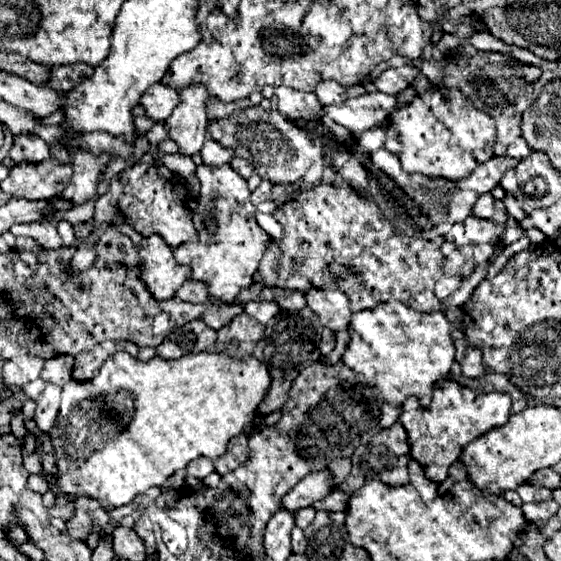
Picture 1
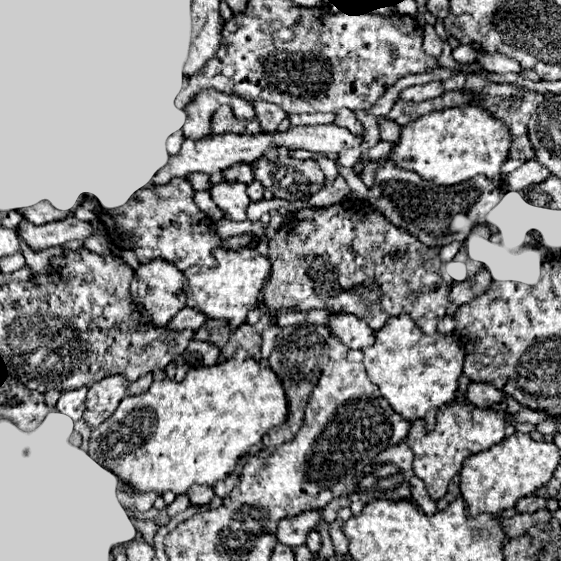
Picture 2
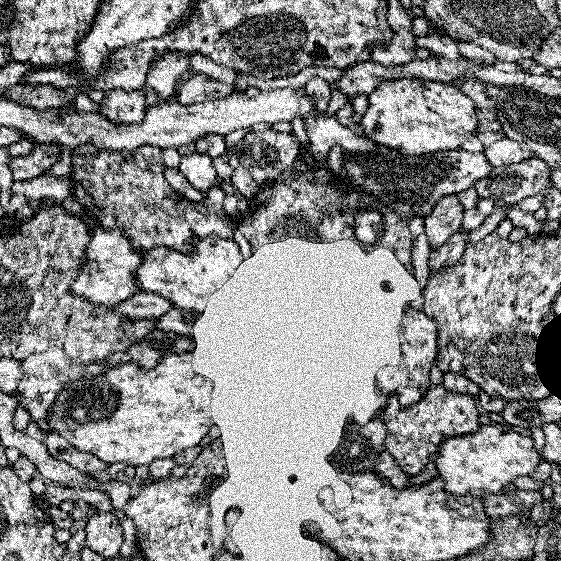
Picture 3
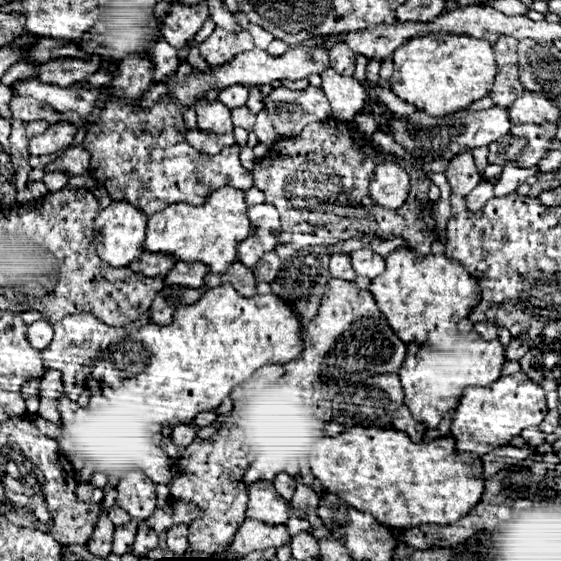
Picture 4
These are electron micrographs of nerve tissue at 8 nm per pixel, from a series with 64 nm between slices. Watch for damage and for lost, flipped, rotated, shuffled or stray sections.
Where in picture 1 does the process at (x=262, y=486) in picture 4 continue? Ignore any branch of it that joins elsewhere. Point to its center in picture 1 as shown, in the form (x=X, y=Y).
(x=277, y=545)

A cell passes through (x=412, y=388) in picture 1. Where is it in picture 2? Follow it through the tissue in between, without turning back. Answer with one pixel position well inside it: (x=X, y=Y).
(x=417, y=375)

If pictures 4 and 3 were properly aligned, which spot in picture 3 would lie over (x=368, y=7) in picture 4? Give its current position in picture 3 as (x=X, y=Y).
(x=348, y=44)

